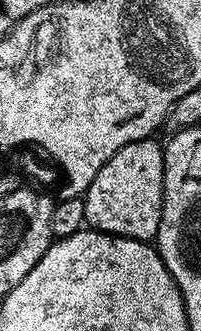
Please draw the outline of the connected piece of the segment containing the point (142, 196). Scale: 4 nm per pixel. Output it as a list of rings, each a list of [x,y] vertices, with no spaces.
[[[158,140],[129,143],[103,164],[83,197],[87,225],[101,233],[154,242],[163,206],[163,150]]]

